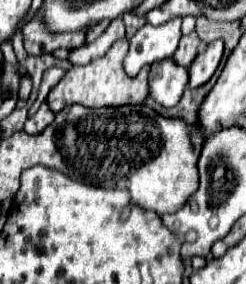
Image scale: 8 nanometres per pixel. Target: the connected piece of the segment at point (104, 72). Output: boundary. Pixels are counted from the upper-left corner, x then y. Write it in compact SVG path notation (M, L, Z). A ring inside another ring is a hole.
M120 39L112 45L112 49L98 57L92 59L88 65L84 67L72 67L62 79L60 83L50 91L48 95L48 107L58 113L62 111L62 107L80 103L88 109L100 109L100 107L122 107L122 105L140 105L146 101L148 97L148 71L150 67L144 67L138 77L128 77L122 69L122 61L128 53L128 41Z

